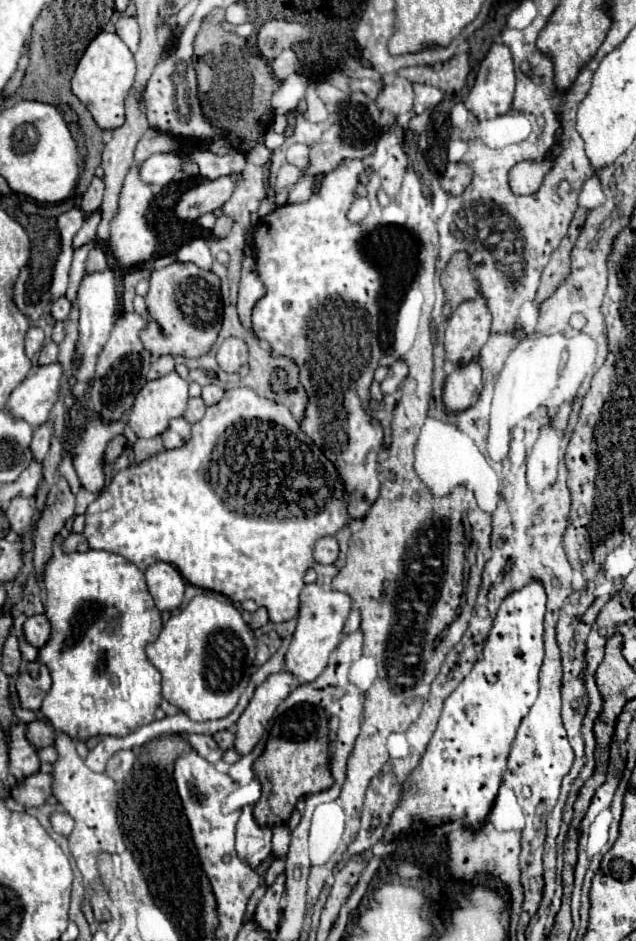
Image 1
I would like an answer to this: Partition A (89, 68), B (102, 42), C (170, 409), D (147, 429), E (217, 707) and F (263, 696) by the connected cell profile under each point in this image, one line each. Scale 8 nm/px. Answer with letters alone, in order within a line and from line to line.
A B
C D
E
F

